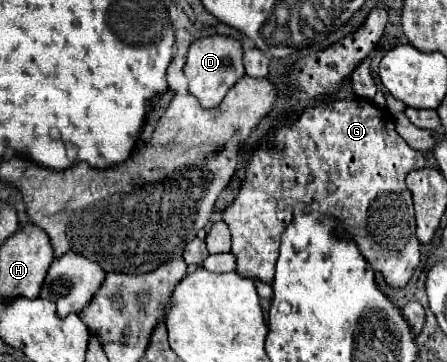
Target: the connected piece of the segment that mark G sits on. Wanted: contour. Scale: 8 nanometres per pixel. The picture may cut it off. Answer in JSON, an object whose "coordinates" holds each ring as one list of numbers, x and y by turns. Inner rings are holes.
{"coordinates":[[334,100,330,104,316,104,300,114,294,126,276,130,274,148,260,148,248,162,246,180,224,212,224,222,232,234,232,256,236,258,236,272,242,278,272,284,274,266,278,260,280,234,296,214,322,212,338,220,336,236,352,238,360,248,368,266,382,274,392,288,404,288,420,264,420,242,416,238,416,222,412,208,412,194,406,186,406,174,424,168,424,156,412,150,394,130,390,112,374,106,370,100]]}

